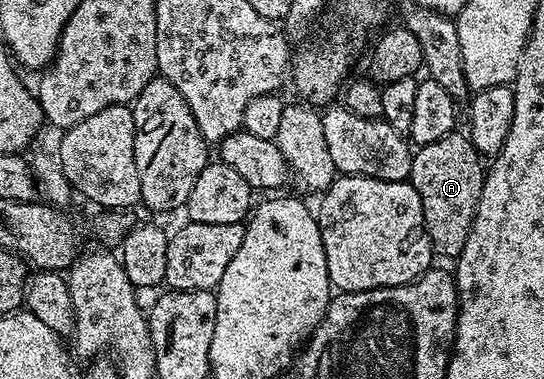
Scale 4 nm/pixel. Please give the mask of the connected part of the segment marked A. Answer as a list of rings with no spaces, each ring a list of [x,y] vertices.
[[[457,129],[447,137],[439,137],[439,141],[431,141],[431,145],[423,145],[413,151],[407,181],[419,193],[427,237],[438,256],[446,255],[449,261],[453,261],[463,253],[467,233],[471,233],[471,225],[475,221],[475,209],[483,193],[486,170],[483,156],[477,152],[468,134],[461,132],[460,135]]]

